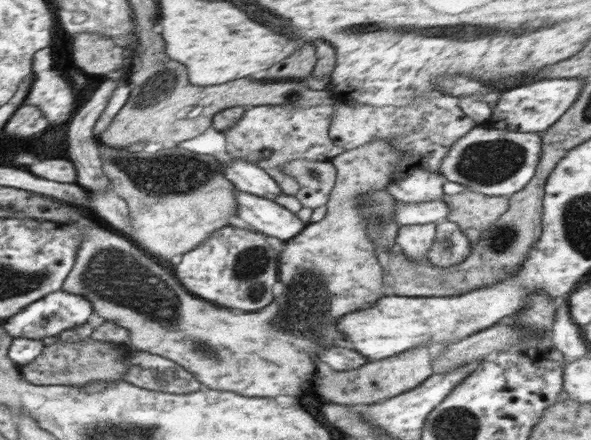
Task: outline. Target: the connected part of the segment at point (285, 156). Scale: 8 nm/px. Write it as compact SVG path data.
M334 104L310 107L264 105L247 108L247 112L236 121L236 125L232 125L232 128L223 132L227 156L240 157L248 162L256 163L272 180L276 181L284 194L295 196L300 190L299 182L284 171L284 166L298 158L324 162L339 156L342 150L336 148L336 142L328 138L328 126L331 126L335 114Z

